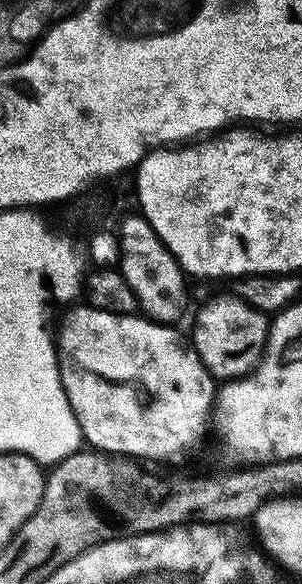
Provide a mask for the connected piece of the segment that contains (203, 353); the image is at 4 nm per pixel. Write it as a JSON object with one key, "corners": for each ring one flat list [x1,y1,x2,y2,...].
{"corners":[[243,297,216,298,197,312,190,345,213,379,239,380,260,365,264,345,268,343,269,325,269,315,256,310]]}

